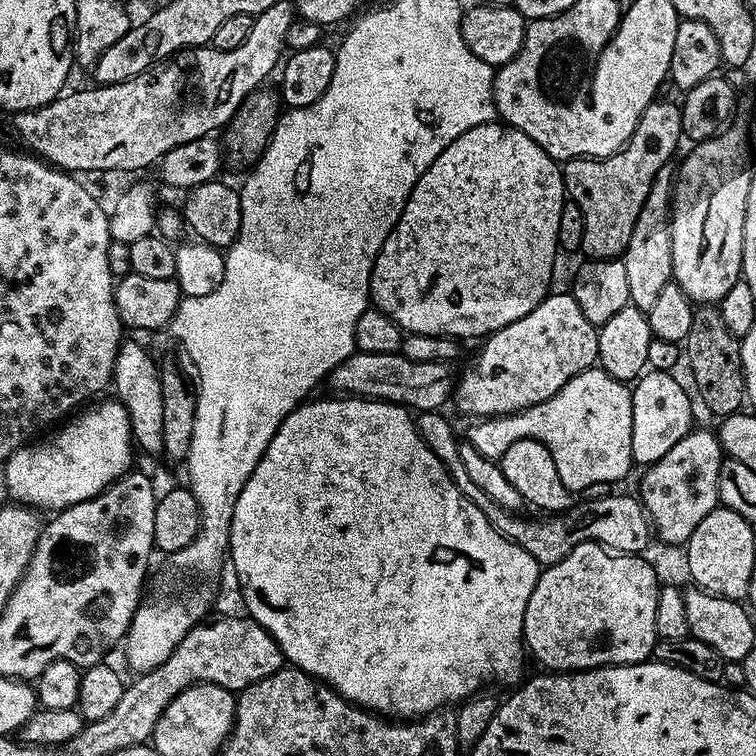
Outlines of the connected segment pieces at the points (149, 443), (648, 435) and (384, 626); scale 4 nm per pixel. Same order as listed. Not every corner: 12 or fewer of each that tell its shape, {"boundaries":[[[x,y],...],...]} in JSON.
{"boundaries":[[[125,338],[111,387],[137,449],[159,457],[161,365]],[[648,370],[631,398],[631,456],[656,464],[693,426],[671,373]],[[309,399],[234,506],[291,667],[416,718],[542,565],[403,404]]]}

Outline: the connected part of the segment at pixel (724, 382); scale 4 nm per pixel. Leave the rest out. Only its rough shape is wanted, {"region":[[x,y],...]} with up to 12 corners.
{"region":[[699,305],[682,344],[716,418],[746,397],[740,340]]}

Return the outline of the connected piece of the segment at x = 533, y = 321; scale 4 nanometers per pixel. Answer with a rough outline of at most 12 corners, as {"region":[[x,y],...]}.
{"region":[[567,291],[502,326],[459,373],[471,418],[546,402],[598,360]]}

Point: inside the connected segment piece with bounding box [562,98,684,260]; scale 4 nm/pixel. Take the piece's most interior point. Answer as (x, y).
(609, 190)

